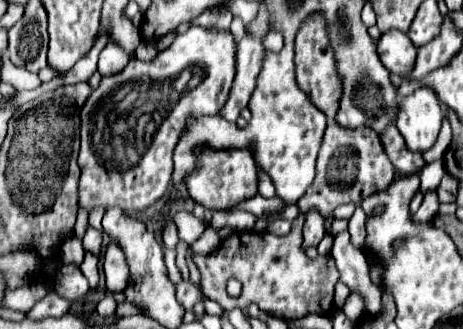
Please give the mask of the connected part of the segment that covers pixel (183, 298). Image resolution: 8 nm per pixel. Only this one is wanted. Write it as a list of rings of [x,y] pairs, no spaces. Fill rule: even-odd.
[[[181,281],[177,285],[177,301],[181,305],[185,305],[185,309],[193,309],[193,305],[201,301],[201,297],[203,295],[201,295],[201,287],[199,285],[195,285],[191,281]]]

